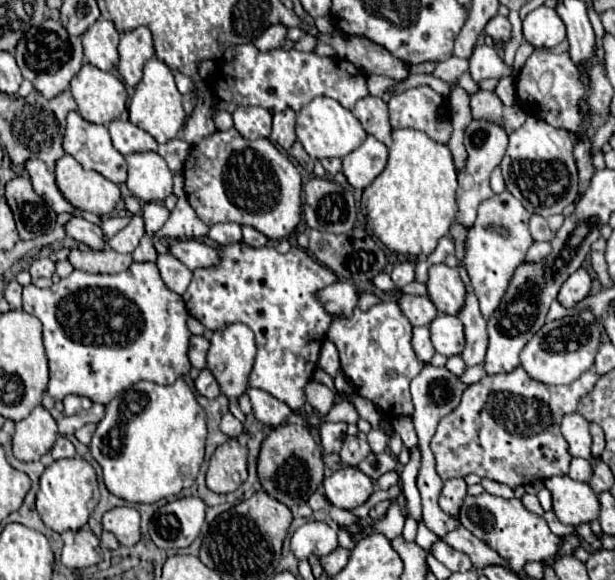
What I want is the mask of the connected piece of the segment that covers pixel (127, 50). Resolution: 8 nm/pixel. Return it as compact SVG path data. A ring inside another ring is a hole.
M140 26L132 32L122 34L118 54L120 54L120 64L118 64L120 76L128 86L136 86L142 78L144 64L156 56L152 44L152 32Z

